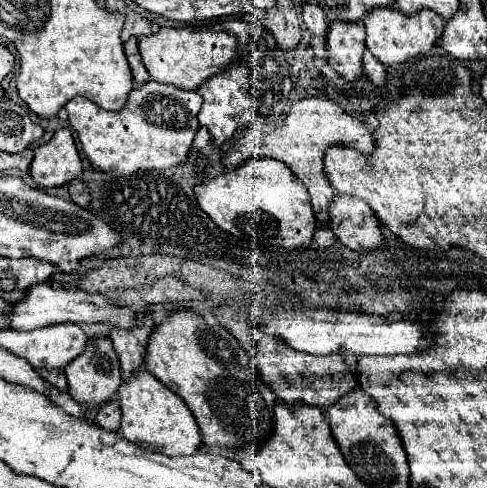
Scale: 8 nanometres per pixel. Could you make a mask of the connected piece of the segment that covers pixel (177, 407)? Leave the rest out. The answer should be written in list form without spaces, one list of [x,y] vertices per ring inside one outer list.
[[[148,371],[134,373],[126,383],[122,383],[118,393],[122,407],[120,431],[128,441],[146,445],[164,455],[192,455],[204,445],[198,423],[188,405]]]

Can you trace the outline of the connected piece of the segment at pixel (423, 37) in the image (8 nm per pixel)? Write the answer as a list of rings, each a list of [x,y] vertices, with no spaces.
[[[380,7],[372,9],[372,13],[364,19],[366,25],[366,47],[378,59],[378,63],[396,67],[408,61],[414,55],[429,55],[438,37],[444,33],[444,19],[440,19],[432,11],[420,11],[420,15],[406,17],[394,7]]]

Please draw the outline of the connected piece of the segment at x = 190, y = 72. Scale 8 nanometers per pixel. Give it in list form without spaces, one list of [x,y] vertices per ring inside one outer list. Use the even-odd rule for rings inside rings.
[[[234,19],[228,21],[228,31],[202,31],[194,27],[162,27],[156,35],[148,35],[140,39],[140,55],[150,73],[150,77],[158,83],[170,83],[180,89],[198,89],[206,79],[230,67],[238,53],[250,43],[252,25],[246,21]]]

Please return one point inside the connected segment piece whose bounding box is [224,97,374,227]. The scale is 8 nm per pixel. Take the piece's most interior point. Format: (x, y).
(313, 124)

